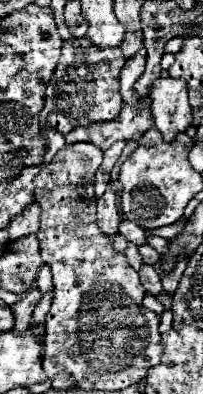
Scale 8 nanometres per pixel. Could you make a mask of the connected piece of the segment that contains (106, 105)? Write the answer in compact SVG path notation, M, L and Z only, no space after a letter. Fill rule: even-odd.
M82 37L80 41L64 41L60 63L46 89L46 103L40 113L40 125L44 129L56 129L66 135L78 125L92 125L98 121L112 121L118 117L122 107L120 97L120 69L124 65L124 55L114 49L94 49L90 41Z

